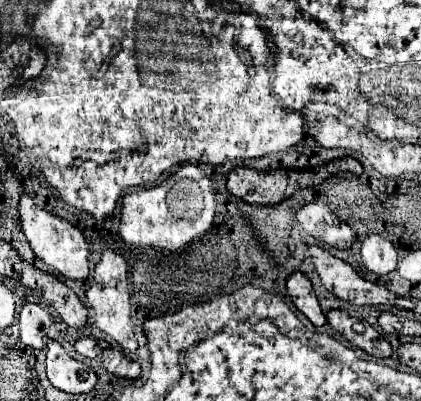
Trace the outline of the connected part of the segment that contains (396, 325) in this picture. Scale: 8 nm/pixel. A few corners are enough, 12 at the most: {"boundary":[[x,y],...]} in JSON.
{"boundary":[[383,312],[379,326],[387,334],[403,334],[403,318]]}

